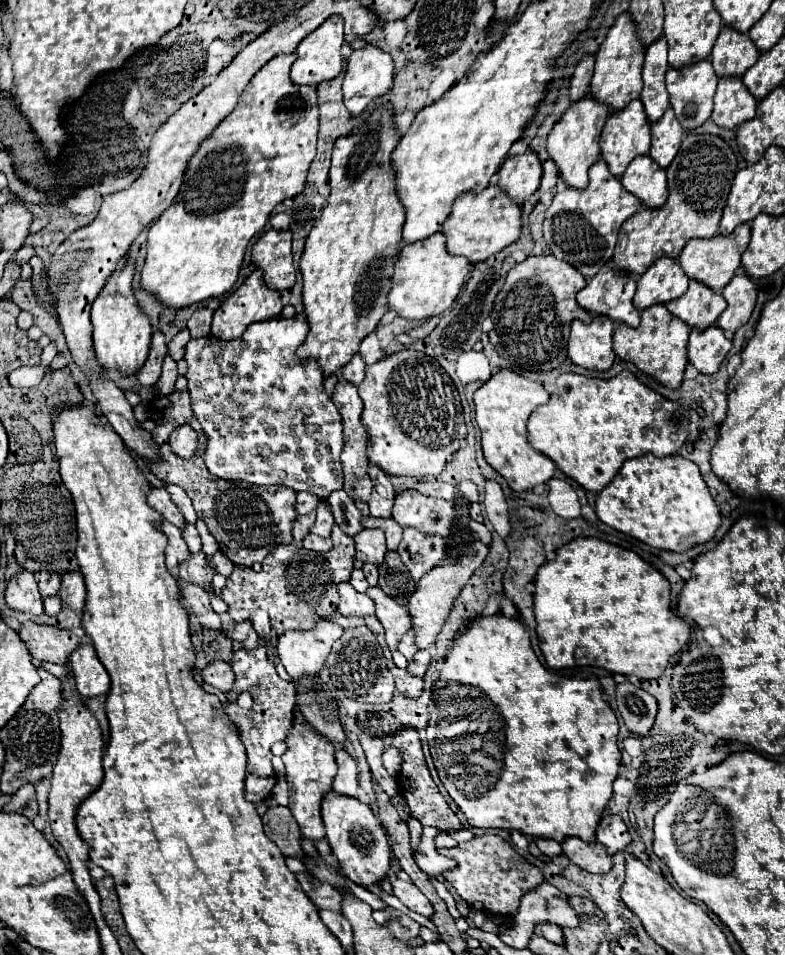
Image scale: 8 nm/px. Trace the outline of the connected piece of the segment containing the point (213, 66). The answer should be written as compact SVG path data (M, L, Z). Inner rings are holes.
M241 35L235 37L235 39L231 39L231 41L221 41L221 39L213 41L211 47L209 47L209 51L207 51L205 71L209 75L213 75L213 77L219 75L235 59L235 55L243 49L243 45L245 45L245 41L243 41Z

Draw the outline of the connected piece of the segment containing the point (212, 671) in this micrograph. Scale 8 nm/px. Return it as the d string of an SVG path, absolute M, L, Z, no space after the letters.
M211 661L203 669L203 679L205 683L221 689L223 693L227 693L233 687L233 671L225 661Z

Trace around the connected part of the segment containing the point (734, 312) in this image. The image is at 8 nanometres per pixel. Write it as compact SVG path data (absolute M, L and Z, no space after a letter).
M737 273L731 283L725 285L723 297L727 301L727 309L721 313L717 325L723 331L735 333L751 317L751 311L757 301L757 287L747 273Z

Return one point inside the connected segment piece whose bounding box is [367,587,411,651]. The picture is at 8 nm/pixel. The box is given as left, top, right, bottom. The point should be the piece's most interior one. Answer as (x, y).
(395, 618)

